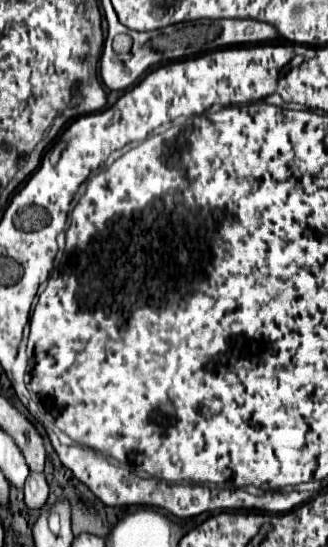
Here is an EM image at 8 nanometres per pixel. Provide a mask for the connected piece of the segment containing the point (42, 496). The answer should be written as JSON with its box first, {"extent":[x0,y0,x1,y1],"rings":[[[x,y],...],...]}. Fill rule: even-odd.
{"extent":[25,474,49,510],"rings":[[[29,474],[27,482],[25,482],[25,504],[31,510],[39,510],[45,506],[49,496],[49,486],[45,482],[43,474]]]}

